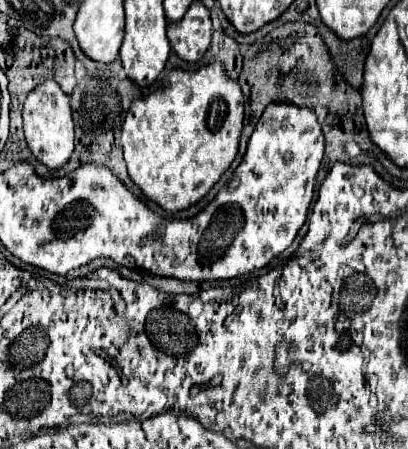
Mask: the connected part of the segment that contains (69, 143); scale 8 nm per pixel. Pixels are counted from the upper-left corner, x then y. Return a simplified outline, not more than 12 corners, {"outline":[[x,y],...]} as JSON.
{"outline":[[47,79],[23,105],[31,153],[49,169],[73,153],[69,95]]}

